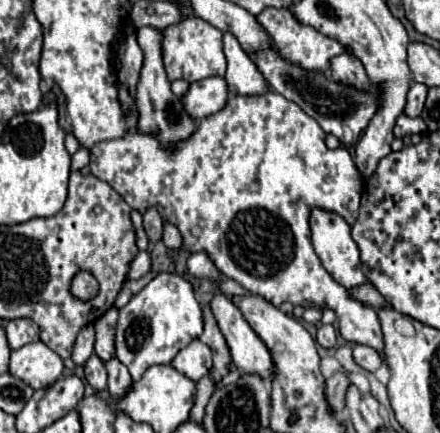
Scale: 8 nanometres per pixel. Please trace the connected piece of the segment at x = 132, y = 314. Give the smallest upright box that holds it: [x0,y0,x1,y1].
[115,273,203,381]

